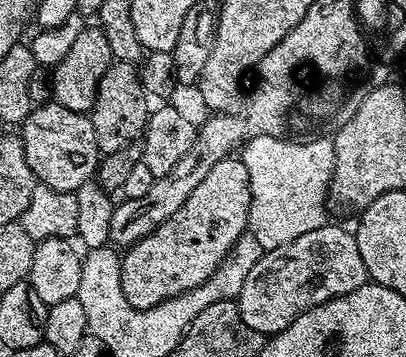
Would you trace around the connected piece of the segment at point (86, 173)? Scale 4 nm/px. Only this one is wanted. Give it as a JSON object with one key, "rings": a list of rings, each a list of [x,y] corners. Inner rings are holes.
{"rings":[[[51,100],[45,102],[45,106],[37,105],[32,109],[30,116],[26,116],[18,130],[22,144],[26,148],[26,164],[30,164],[37,183],[48,186],[51,190],[75,192],[84,182],[93,181],[96,167],[99,166],[102,157],[98,140],[94,136],[94,124],[88,114],[70,112],[70,108],[62,108]]]}

